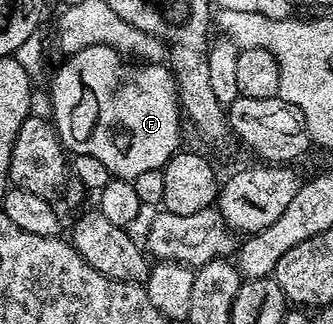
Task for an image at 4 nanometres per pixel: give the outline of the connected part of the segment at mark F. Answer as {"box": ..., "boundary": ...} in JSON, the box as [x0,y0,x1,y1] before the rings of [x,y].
{"box":[49,44,183,181],"boundary":[[[105,44],[81,49],[75,55],[68,54],[63,60],[49,89],[52,101],[50,118],[59,136],[66,136],[66,131],[71,134],[70,150],[75,155],[97,157],[97,161],[105,164],[105,169],[109,169],[109,173],[116,179],[133,181],[141,177],[141,173],[162,171],[175,152],[180,150],[179,134],[183,131],[179,124],[181,104],[174,74],[158,63],[128,61]]]}

